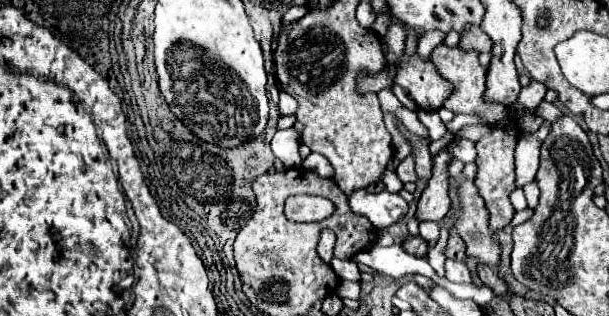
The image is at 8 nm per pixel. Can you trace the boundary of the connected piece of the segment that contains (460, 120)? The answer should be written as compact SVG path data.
M458 114L451 122L445 124L448 131L455 133L466 125L477 125L482 123L482 118L476 114Z

